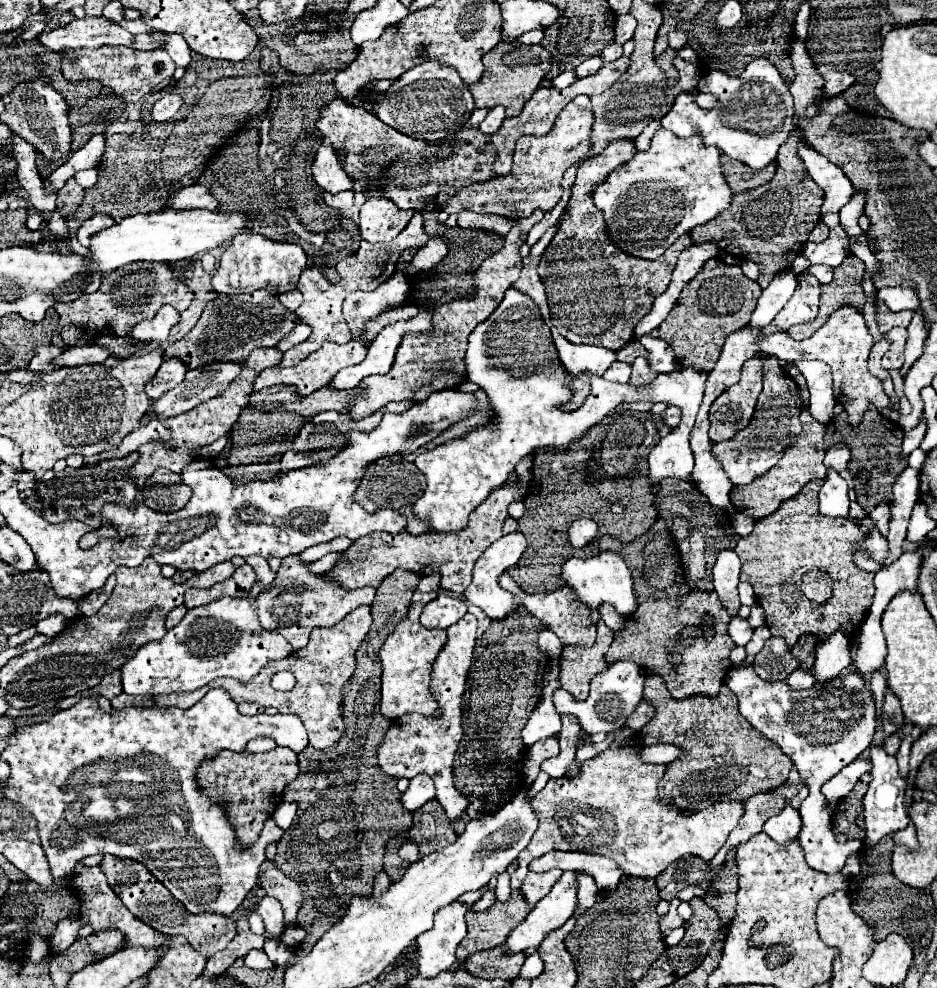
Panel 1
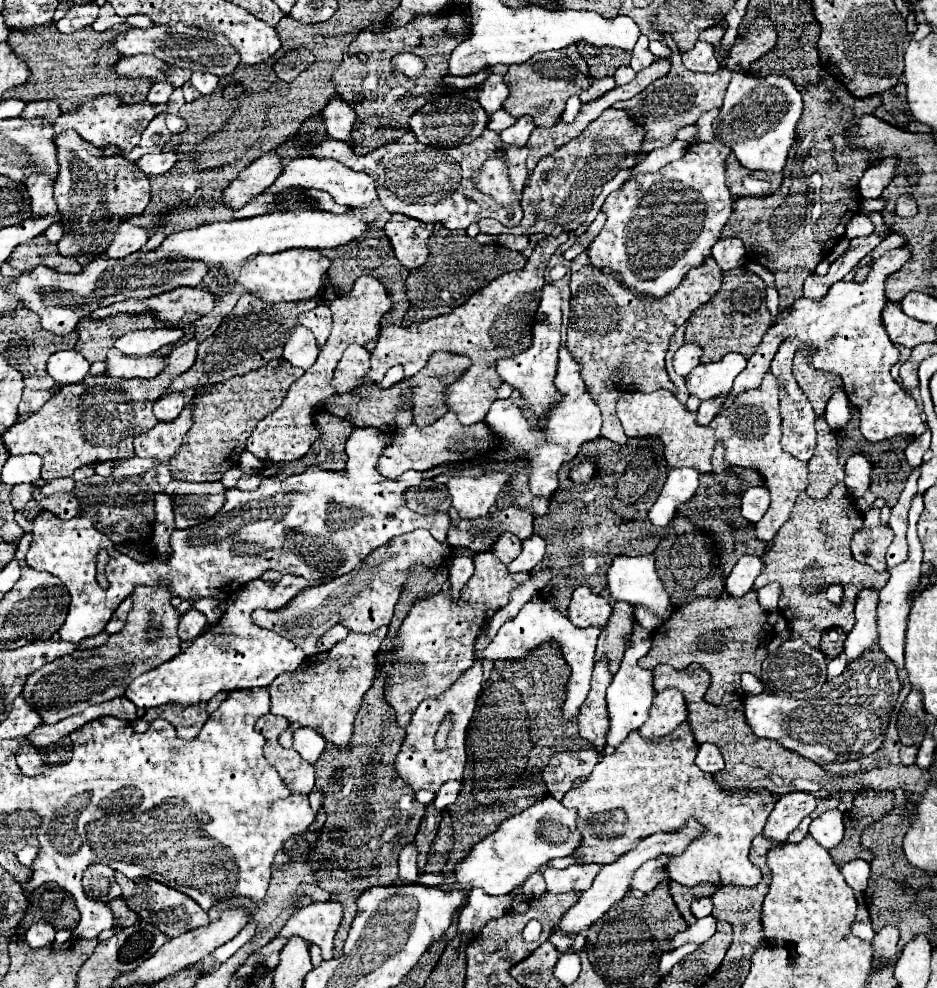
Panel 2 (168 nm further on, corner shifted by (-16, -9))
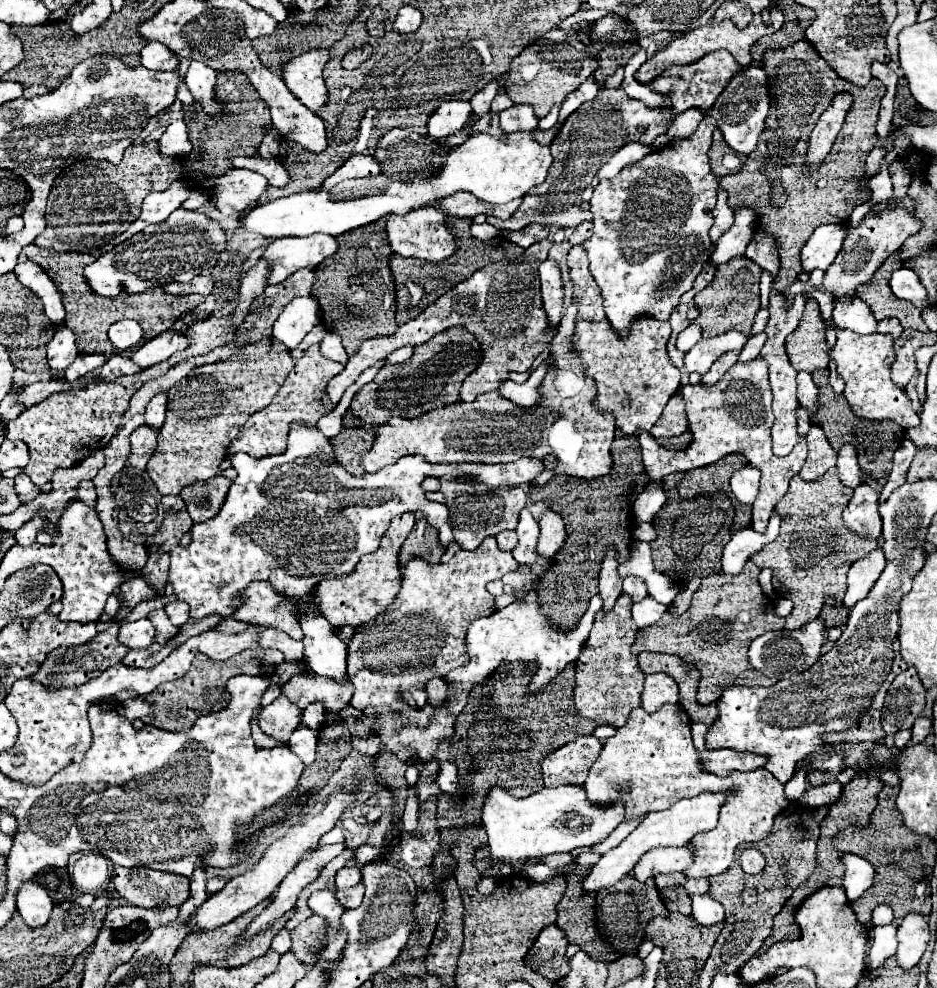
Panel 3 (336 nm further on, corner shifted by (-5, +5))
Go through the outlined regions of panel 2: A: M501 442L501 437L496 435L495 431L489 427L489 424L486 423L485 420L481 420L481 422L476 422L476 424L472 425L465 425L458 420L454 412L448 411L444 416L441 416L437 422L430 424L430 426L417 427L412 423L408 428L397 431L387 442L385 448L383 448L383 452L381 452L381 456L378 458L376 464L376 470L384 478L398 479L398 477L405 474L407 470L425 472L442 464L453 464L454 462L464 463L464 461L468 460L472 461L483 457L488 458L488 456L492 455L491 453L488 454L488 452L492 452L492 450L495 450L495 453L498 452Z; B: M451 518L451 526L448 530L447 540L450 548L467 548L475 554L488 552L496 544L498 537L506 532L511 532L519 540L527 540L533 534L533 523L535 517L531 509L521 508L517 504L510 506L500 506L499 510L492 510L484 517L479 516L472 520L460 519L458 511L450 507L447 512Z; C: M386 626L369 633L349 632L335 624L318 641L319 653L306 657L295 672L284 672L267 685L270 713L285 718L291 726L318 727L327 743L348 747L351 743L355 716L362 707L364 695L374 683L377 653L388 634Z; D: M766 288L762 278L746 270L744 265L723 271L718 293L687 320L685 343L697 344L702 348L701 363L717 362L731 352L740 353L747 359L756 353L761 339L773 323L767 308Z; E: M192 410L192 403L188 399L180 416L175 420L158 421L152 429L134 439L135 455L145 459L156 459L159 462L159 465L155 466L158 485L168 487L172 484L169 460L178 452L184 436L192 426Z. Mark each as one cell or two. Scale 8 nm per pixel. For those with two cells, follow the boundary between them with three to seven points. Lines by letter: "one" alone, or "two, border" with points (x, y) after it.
A: one
B: one
C: two, border (349, 632), (331, 648), (319, 653)
D: one
E: one

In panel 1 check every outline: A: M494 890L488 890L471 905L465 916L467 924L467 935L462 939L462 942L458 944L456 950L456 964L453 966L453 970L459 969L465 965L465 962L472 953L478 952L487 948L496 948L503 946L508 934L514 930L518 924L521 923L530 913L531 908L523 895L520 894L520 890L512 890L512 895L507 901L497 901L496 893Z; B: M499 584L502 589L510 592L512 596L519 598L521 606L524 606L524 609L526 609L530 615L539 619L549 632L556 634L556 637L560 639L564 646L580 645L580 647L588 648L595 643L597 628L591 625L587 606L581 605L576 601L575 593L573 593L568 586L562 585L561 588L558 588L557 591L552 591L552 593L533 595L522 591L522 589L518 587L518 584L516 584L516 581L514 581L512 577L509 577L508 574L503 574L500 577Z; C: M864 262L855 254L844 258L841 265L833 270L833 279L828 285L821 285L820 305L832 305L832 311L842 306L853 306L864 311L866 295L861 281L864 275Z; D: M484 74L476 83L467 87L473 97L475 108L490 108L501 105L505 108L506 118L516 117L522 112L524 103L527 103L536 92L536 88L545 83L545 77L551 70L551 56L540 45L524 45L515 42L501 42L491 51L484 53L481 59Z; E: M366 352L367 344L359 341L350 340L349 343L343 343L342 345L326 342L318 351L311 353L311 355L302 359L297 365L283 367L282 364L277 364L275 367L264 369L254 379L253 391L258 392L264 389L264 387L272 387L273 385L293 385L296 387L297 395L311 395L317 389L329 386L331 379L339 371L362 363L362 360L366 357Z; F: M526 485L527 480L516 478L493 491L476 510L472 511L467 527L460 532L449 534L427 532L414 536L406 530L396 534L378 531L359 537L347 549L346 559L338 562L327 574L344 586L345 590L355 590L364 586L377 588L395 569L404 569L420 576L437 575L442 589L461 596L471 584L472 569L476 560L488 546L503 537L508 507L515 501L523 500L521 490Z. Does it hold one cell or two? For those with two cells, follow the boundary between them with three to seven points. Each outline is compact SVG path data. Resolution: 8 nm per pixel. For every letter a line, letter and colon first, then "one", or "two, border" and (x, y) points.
A: two, border (496, 901), (483, 911), (473, 912), (469, 910)
B: one
C: one
D: one
E: one
F: one

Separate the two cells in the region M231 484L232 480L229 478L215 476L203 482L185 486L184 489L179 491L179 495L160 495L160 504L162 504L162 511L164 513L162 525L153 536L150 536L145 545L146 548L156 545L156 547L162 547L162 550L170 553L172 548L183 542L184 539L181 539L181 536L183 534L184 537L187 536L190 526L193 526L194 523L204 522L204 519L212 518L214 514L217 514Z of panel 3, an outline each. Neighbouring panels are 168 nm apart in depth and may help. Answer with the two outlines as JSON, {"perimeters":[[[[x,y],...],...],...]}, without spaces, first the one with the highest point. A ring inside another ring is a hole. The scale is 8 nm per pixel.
{"perimeters":[[[[215,476],[203,482],[197,482],[184,487],[179,491],[187,513],[194,523],[204,522],[212,518],[221,508],[232,480],[225,476]]],[[[160,495],[160,504],[164,513],[162,525],[153,536],[150,536],[145,546],[151,548],[152,545],[156,545],[170,553],[172,548],[183,542],[184,539],[181,539],[181,536],[183,534],[184,537],[187,536],[194,522],[179,495]]]]}

